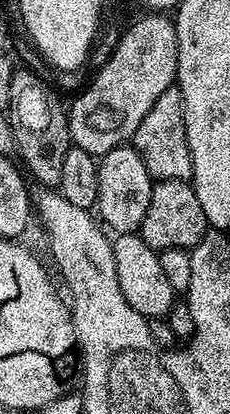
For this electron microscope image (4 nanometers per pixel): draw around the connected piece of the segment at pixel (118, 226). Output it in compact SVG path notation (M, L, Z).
M125 144L106 152L99 159L98 165L98 200L94 210L99 221L113 235L137 233L146 216L146 208L150 208L150 192L154 181L150 172L146 172L142 156L135 146Z

